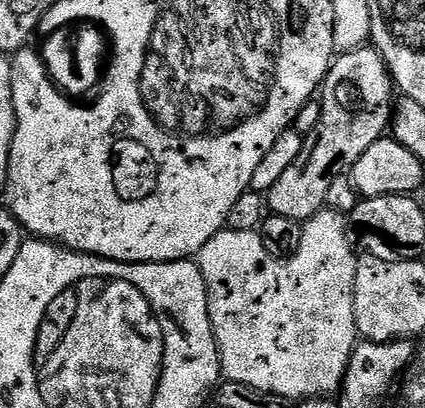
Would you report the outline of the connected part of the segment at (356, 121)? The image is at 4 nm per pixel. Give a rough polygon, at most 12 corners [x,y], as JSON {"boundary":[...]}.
{"boundary":[[365,45],[337,54],[318,125],[266,193],[307,221],[385,138],[394,84]]}

